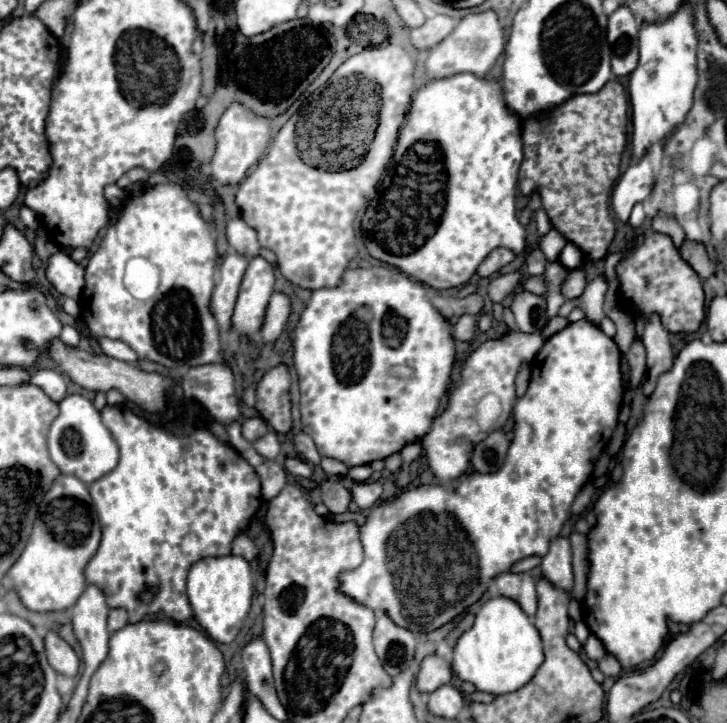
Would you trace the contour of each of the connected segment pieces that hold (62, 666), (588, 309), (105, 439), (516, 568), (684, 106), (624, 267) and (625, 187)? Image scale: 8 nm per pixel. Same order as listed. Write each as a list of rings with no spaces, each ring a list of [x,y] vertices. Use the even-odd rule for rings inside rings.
[[[56,632],[46,634],[46,656],[48,656],[48,662],[52,664],[52,668],[56,672],[66,674],[66,676],[76,676],[78,674],[78,666],[80,666],[78,654]]]
[[[604,274],[596,276],[592,282],[588,282],[588,288],[584,290],[584,294],[580,298],[574,300],[576,306],[580,306],[586,312],[586,318],[590,318],[592,322],[600,322],[604,312],[602,312],[602,304],[604,304],[604,296],[608,290],[608,280]]]
[[[66,396],[60,402],[60,414],[52,422],[48,434],[50,458],[60,468],[62,474],[80,478],[86,484],[92,484],[100,476],[108,474],[118,464],[118,444],[104,426],[100,412],[84,396]]]
[[[528,556],[528,558],[524,558],[524,560],[520,560],[520,562],[516,562],[514,566],[512,566],[512,570],[510,572],[528,572],[528,570],[532,570],[532,568],[536,568],[538,564],[540,564],[540,556]]]
[[[686,4],[666,18],[664,22],[648,22],[640,28],[640,62],[630,74],[630,104],[632,104],[632,150],[640,158],[654,142],[672,134],[692,106],[696,86],[696,30],[692,14]]]
[[[656,232],[646,236],[644,244],[638,246],[634,252],[630,252],[618,264],[618,278],[620,278],[620,296],[624,296],[622,306],[632,314],[642,314],[644,318],[650,312],[658,312],[662,316],[662,324],[670,332],[696,332],[706,316],[702,280],[682,260],[670,236]]]
[[[644,156],[638,160],[636,166],[630,166],[618,180],[614,192],[612,192],[612,208],[616,216],[626,222],[630,216],[630,210],[634,204],[644,202],[654,186],[654,174],[652,174],[652,162],[650,156]]]

